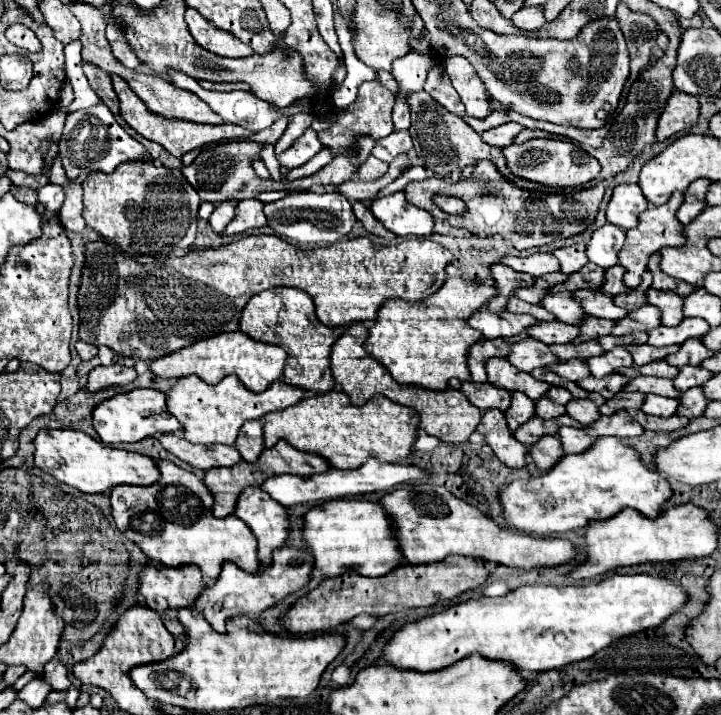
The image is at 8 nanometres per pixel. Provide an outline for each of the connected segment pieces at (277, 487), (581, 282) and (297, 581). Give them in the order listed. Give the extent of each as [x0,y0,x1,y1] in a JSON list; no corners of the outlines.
[[260,459,428,505],[554,263,604,291],[192,546,312,633]]

